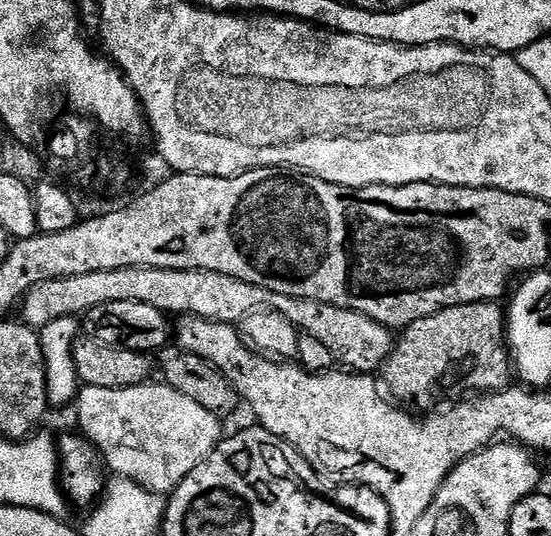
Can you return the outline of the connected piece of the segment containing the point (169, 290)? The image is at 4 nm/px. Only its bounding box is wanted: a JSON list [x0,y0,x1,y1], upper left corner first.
[20,267,396,373]

